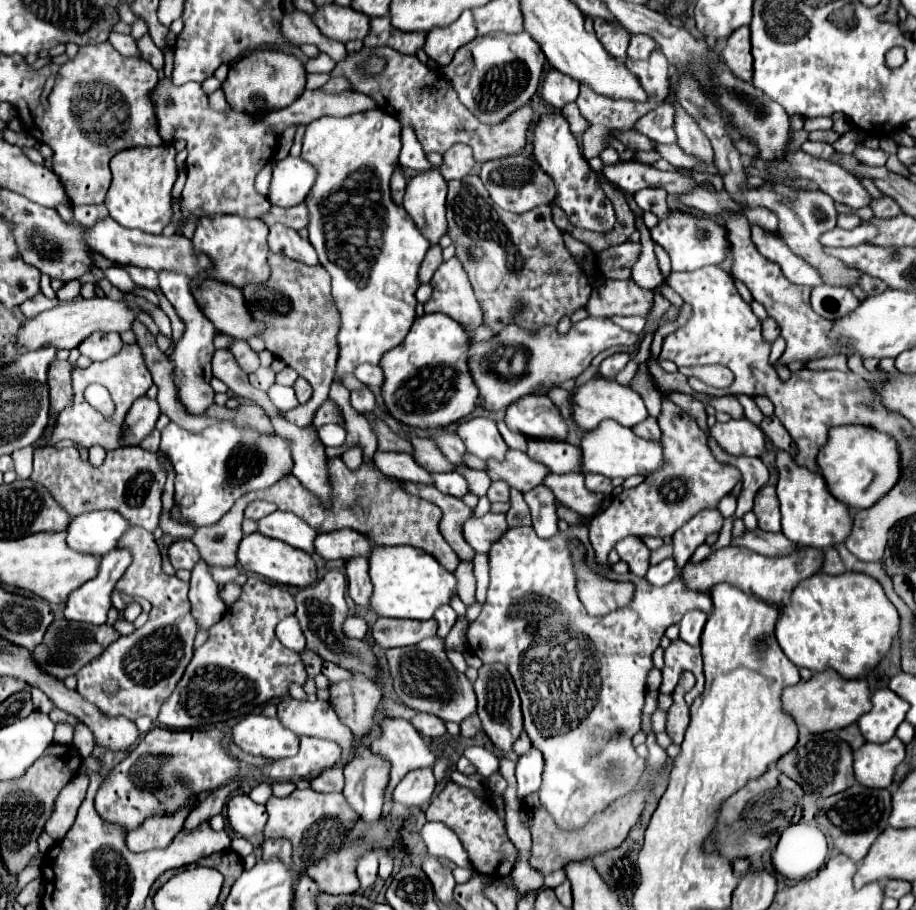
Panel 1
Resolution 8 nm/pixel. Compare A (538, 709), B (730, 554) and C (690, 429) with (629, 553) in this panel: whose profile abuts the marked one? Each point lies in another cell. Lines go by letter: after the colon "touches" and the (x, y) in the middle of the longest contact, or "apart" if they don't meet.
A: touches (636, 574)
B: apart
C: touches (628, 536)

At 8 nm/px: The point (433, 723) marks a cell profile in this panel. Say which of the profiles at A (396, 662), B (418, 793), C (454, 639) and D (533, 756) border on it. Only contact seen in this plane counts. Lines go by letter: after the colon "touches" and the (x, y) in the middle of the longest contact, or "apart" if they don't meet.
A: touches (432, 714)
B: apart
C: apart
D: apart

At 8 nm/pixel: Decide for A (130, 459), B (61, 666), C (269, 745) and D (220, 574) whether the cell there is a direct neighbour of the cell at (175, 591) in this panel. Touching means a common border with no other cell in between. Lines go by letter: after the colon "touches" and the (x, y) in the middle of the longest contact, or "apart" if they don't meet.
A: touches (143, 528)
B: touches (97, 656)
C: apart
D: apart

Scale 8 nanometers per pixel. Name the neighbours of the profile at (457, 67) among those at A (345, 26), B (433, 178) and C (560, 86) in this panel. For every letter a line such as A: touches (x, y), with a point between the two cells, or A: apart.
A: apart
B: apart
C: touches (541, 81)

